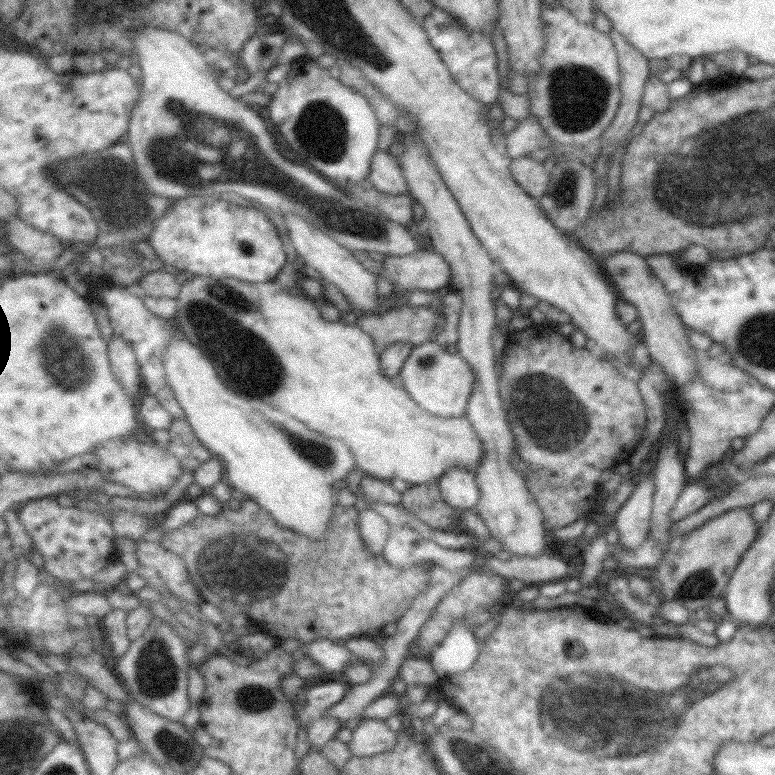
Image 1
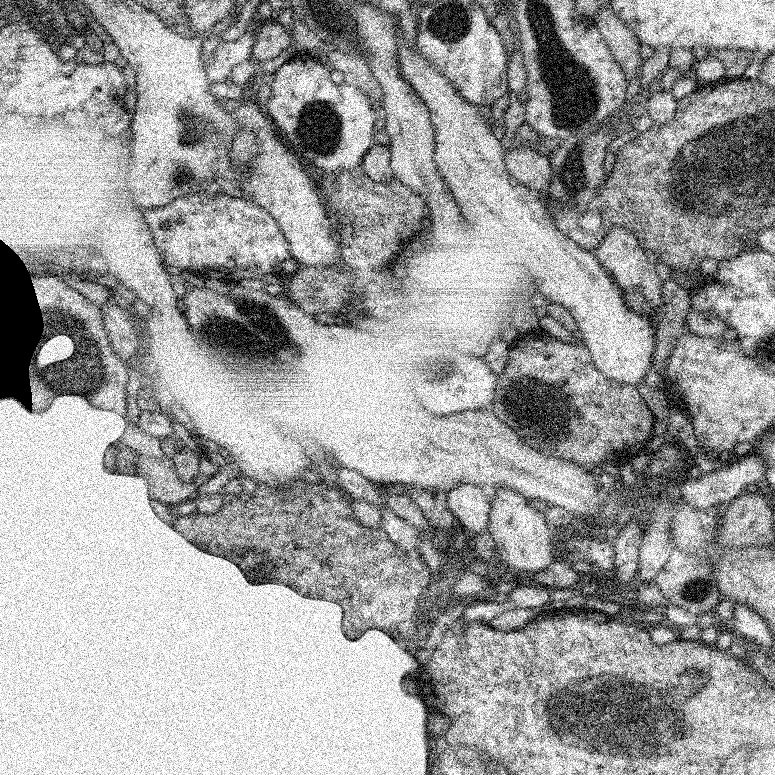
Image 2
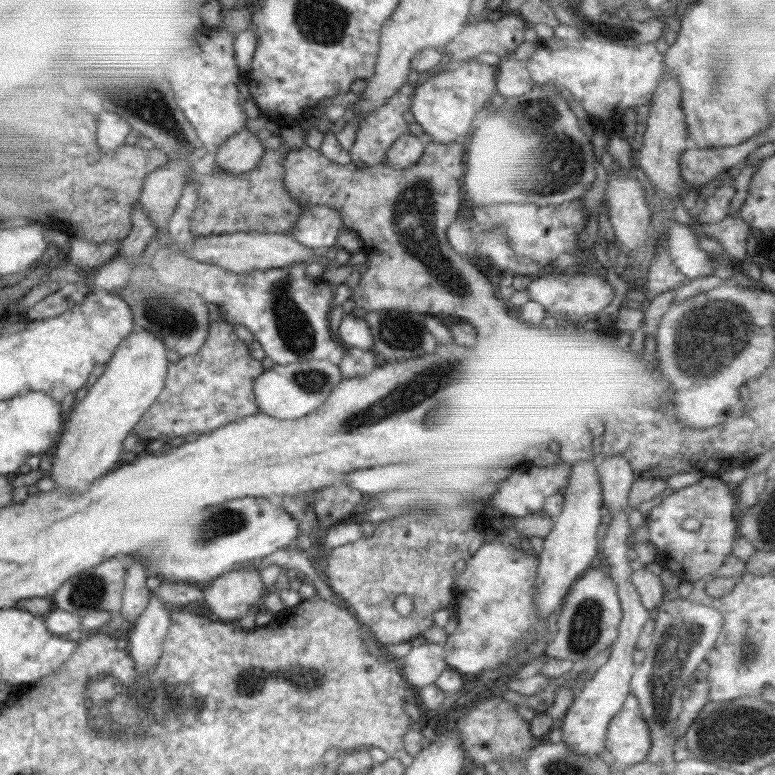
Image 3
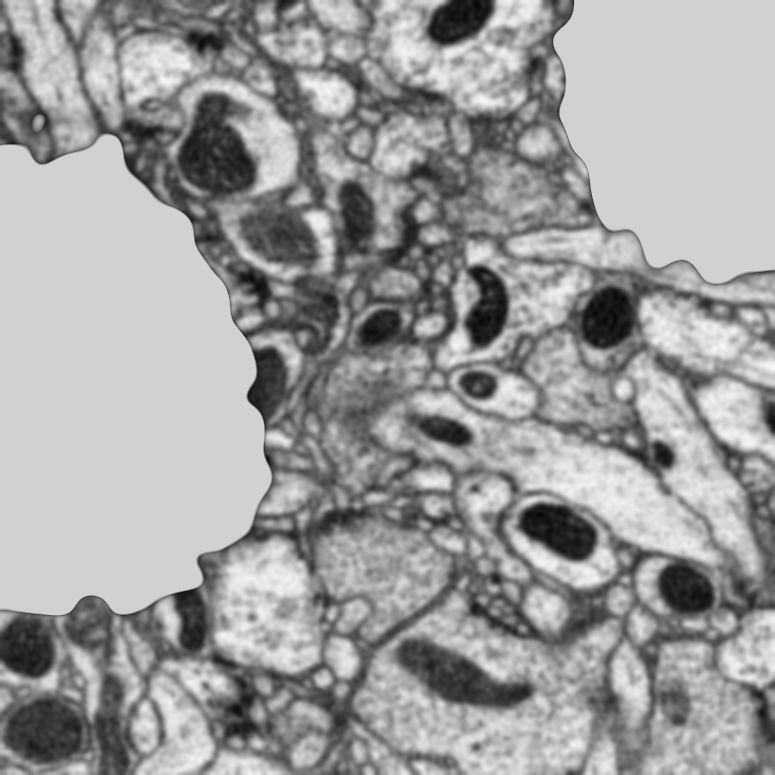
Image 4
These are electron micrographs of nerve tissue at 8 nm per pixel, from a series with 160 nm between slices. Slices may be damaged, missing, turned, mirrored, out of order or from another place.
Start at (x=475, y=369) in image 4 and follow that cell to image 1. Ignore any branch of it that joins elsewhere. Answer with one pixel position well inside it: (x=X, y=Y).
(x=442, y=383)

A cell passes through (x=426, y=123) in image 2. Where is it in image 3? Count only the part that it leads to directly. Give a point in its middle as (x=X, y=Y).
(x=427, y=19)

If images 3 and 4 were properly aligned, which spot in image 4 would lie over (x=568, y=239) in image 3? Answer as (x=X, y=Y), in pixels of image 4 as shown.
(x=206, y=239)

